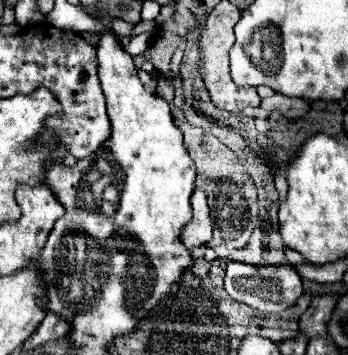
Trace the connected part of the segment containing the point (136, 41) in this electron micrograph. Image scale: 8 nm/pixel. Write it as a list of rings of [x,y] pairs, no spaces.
[[[139,34],[139,36],[133,36],[129,42],[127,42],[127,52],[131,56],[141,56],[151,44],[151,34]]]

